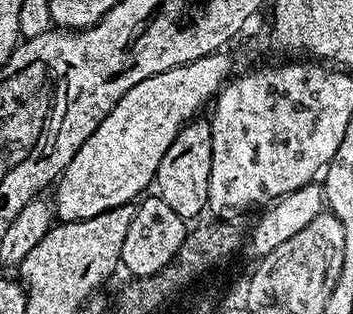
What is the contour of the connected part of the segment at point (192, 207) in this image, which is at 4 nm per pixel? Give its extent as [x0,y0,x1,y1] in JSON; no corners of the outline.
[156,119,212,219]

